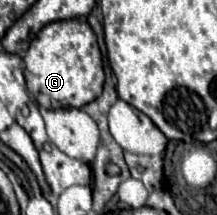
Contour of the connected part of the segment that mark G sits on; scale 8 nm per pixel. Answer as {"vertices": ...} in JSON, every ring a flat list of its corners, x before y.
{"vertices":[[80,18,46,24,24,56,24,76,30,96,44,108,80,108,102,94,104,70,96,34]]}

